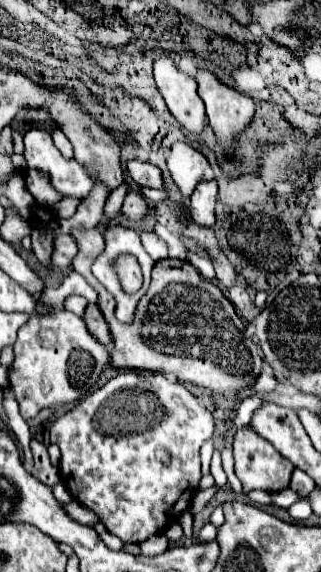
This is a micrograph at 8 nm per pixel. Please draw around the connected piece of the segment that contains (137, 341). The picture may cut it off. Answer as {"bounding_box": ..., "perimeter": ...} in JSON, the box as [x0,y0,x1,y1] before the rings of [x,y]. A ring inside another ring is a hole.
{"bounding_box":[72,228,264,394],"perimeter":[[[98,228],[88,232],[72,232],[72,236],[78,240],[80,248],[72,266],[100,296],[98,306],[110,324],[114,338],[114,352],[110,352],[110,356],[118,368],[176,374],[182,382],[192,382],[218,394],[256,394],[254,382],[262,372],[264,358],[260,356],[254,340],[246,338],[244,320],[236,314],[234,304],[216,284],[206,280],[186,260],[158,260],[152,270],[150,290],[136,308],[134,324],[122,324],[118,318],[114,318],[114,298],[90,272],[94,258],[98,258],[98,254],[104,250],[104,236]]]}

